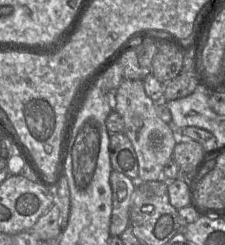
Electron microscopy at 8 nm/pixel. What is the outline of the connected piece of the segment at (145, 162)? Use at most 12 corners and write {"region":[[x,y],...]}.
{"region":[[124,79],[113,110],[136,152],[139,179],[162,178],[179,132],[143,80]]}

